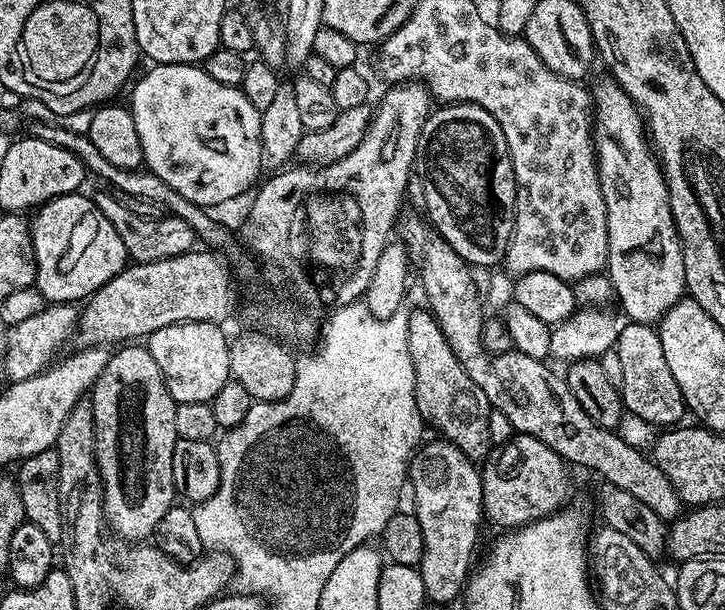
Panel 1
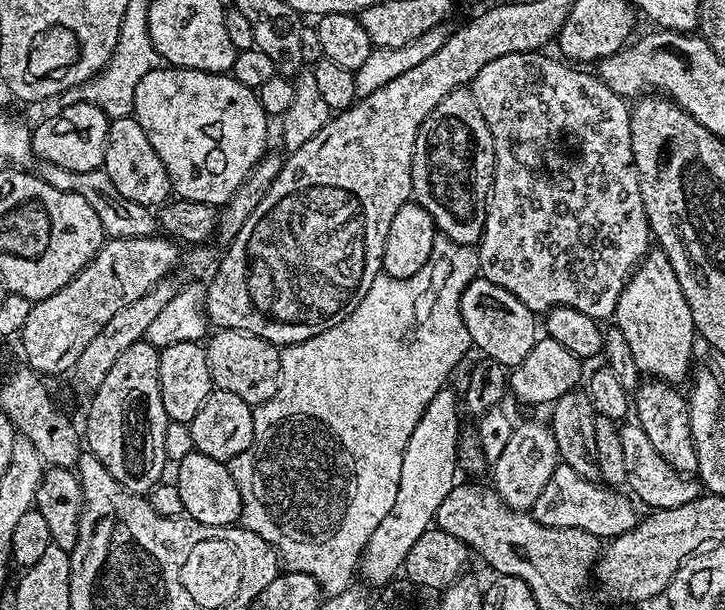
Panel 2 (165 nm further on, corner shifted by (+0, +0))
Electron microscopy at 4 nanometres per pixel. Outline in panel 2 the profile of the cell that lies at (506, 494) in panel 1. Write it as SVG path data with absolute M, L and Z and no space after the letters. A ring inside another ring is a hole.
M561 462L556 465L554 474L550 474L550 482L546 482L546 490L538 494L538 502L534 502L530 514L542 526L586 530L601 538L621 536L638 523L638 515L636 516L637 505L633 497L628 494L623 496L620 492L623 491L582 478L582 474L574 474L570 466Z

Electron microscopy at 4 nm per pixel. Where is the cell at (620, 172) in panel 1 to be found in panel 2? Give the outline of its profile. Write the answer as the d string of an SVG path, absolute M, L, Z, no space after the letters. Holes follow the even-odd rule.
M649 251L648 255L636 265L632 275L628 277L628 285L624 287L618 298L614 324L625 335L627 345L634 354L634 361L645 377L676 386L681 383L679 380L684 375L685 377L689 375L693 367L692 343L697 343L698 340L696 327L694 318L690 314L690 306L686 306L686 294L682 294L682 286L678 286L678 274L674 274L674 266L670 266L664 252Z

